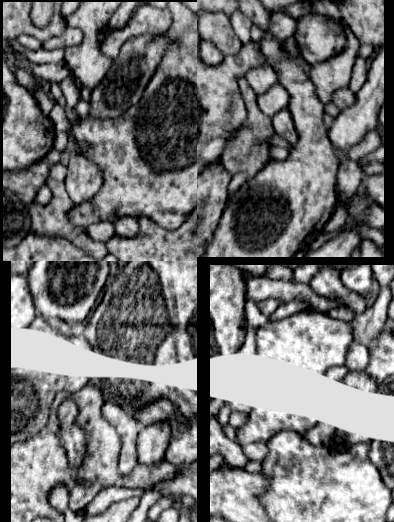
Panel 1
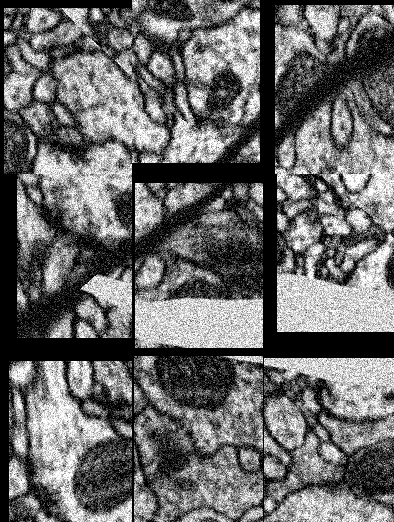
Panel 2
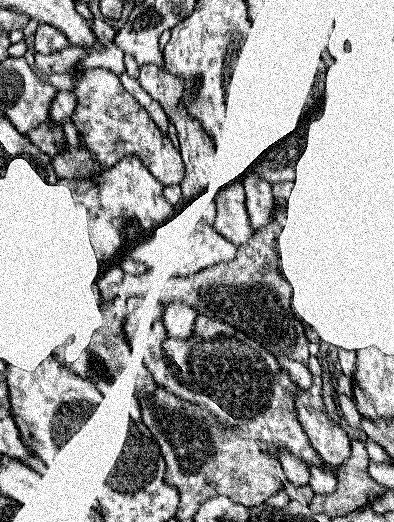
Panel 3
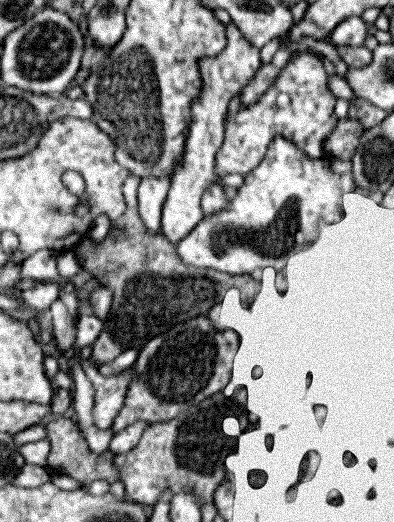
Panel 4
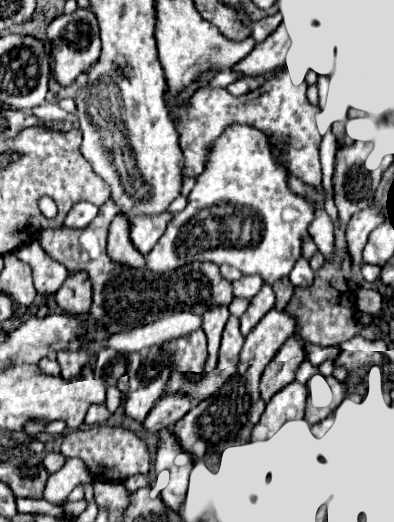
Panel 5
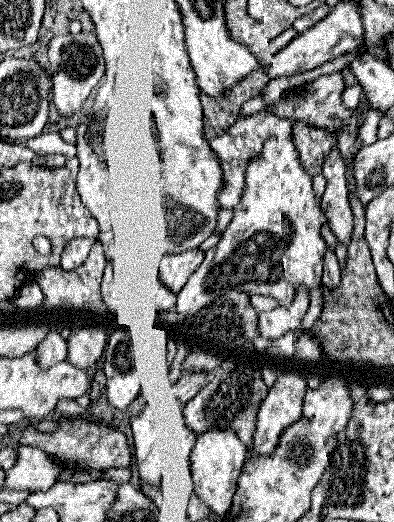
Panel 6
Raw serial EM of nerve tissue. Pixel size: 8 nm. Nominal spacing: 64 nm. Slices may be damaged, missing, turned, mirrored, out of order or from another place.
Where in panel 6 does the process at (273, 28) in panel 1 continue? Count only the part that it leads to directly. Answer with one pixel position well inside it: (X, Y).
(271, 325)

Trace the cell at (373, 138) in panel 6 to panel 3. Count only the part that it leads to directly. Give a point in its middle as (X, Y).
(23, 98)

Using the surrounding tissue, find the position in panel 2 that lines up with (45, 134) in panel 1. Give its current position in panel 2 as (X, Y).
(327, 393)

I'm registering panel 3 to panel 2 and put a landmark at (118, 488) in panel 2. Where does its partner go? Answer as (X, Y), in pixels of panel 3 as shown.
(137, 472)

